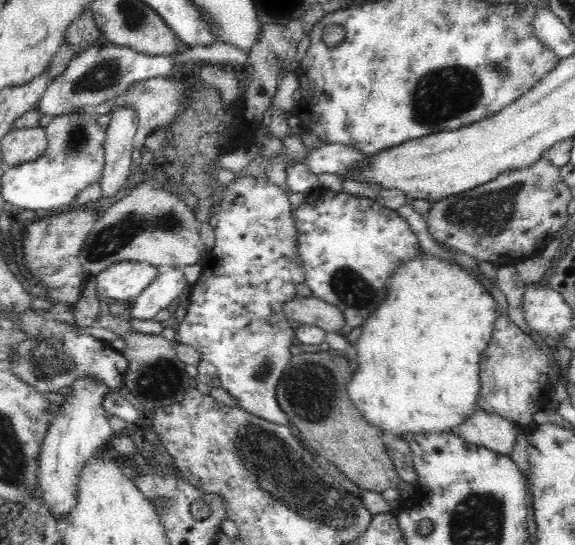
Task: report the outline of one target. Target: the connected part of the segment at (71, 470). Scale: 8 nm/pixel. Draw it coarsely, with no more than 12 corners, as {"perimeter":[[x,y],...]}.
{"perimeter":[[80,378],[39,452],[39,494],[58,522],[114,431],[108,387]]}

